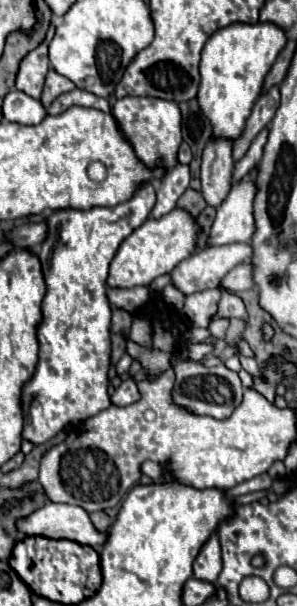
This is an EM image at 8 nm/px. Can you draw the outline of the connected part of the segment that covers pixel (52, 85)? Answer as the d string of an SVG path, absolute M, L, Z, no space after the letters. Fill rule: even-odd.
M50 68L48 74L46 74L46 84L44 84L44 92L42 92L40 102L48 108L54 98L58 98L60 94L70 92L70 90L74 90L74 88L76 88L74 82L70 82L66 76L60 76L54 68Z

